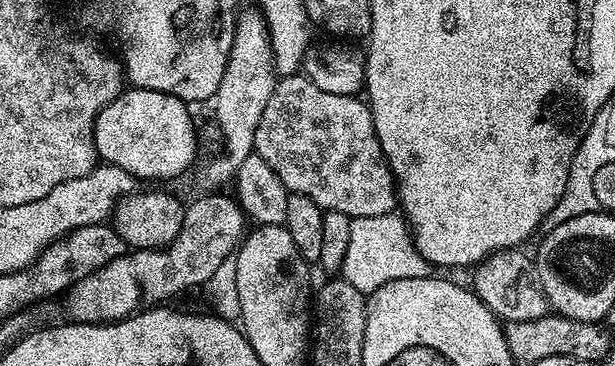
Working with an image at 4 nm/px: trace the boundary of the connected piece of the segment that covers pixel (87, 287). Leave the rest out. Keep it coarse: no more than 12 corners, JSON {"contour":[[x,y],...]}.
{"contour":[[226,192],[186,206],[180,236],[130,250],[64,295],[69,321],[121,322],[169,303],[237,251]]}

